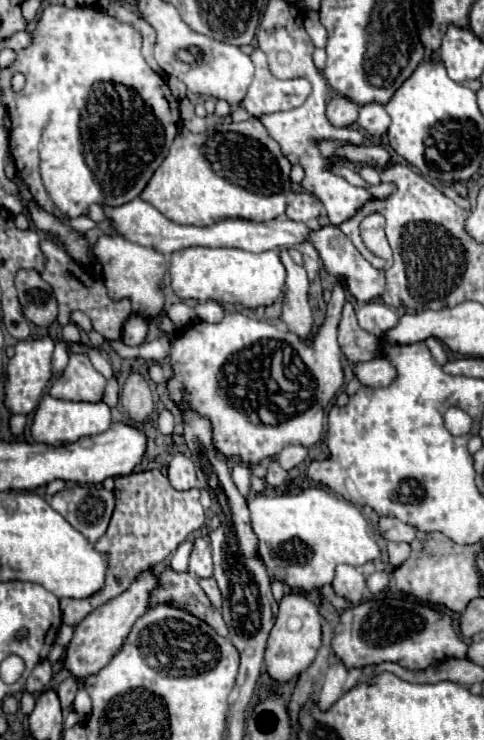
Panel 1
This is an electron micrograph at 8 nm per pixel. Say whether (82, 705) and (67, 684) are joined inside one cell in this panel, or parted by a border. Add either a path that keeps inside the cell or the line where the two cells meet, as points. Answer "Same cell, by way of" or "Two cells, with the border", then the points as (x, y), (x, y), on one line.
Two cells, with the border (73, 709), (73, 703), (76, 697), (76, 693), (79, 690), (79, 686), (81, 684)

